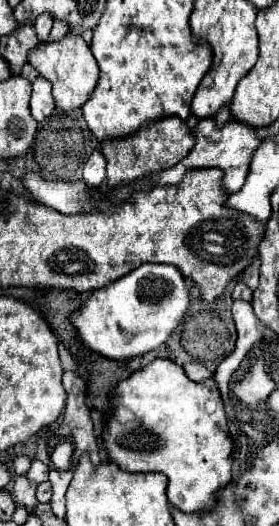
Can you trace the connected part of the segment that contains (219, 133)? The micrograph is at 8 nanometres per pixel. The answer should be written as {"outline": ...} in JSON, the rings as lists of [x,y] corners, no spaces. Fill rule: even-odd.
{"outline":[[[202,119],[198,123],[198,127],[194,129],[194,135],[196,135],[194,149],[178,165],[174,165],[172,169],[162,171],[162,173],[152,173],[150,179],[154,183],[162,181],[162,183],[168,183],[168,185],[176,185],[184,177],[184,173],[188,173],[190,169],[216,167],[216,169],[224,171],[222,181],[224,181],[224,187],[228,189],[228,193],[236,193],[238,189],[242,189],[242,185],[246,181],[246,175],[248,175],[252,155],[258,149],[258,145],[262,143],[262,139],[256,135],[254,127],[250,127],[246,123],[238,123],[238,121],[228,121],[224,127],[216,127],[214,119]]]}

